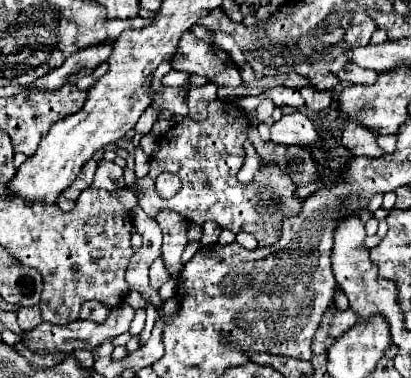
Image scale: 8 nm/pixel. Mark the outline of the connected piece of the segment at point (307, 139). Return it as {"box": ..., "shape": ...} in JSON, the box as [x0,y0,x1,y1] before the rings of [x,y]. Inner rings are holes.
{"box":[271,112,319,148],"shape":[[[301,112],[285,114],[279,122],[275,122],[271,126],[271,140],[275,144],[297,144],[303,148],[319,142],[313,122]]]}

